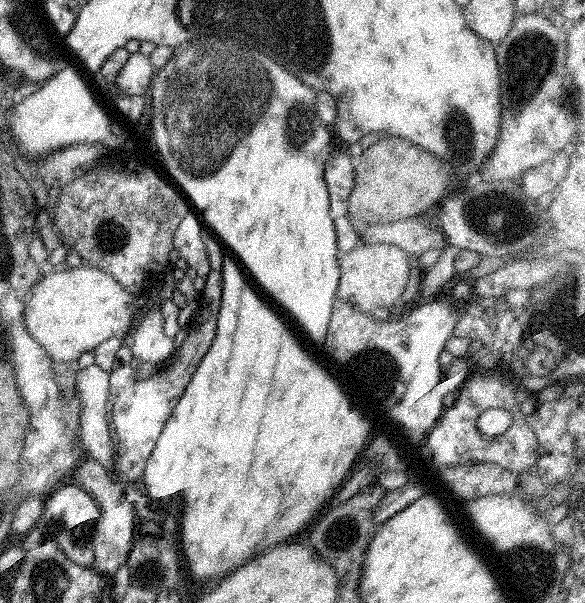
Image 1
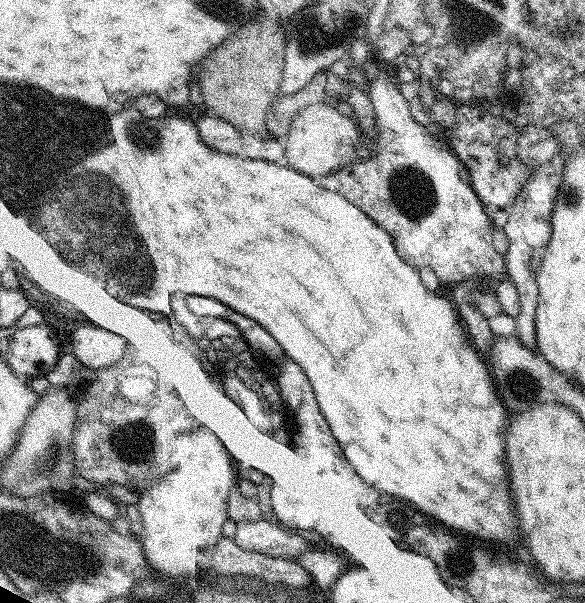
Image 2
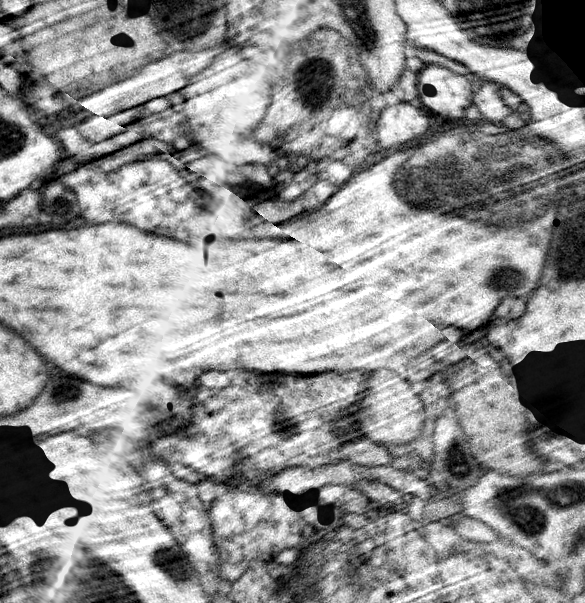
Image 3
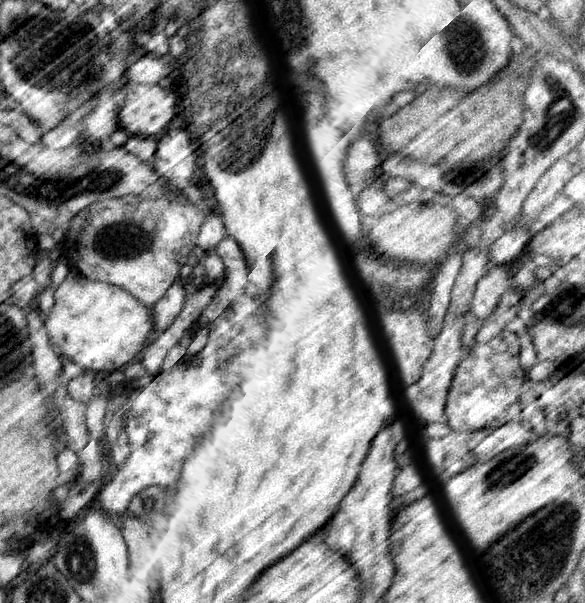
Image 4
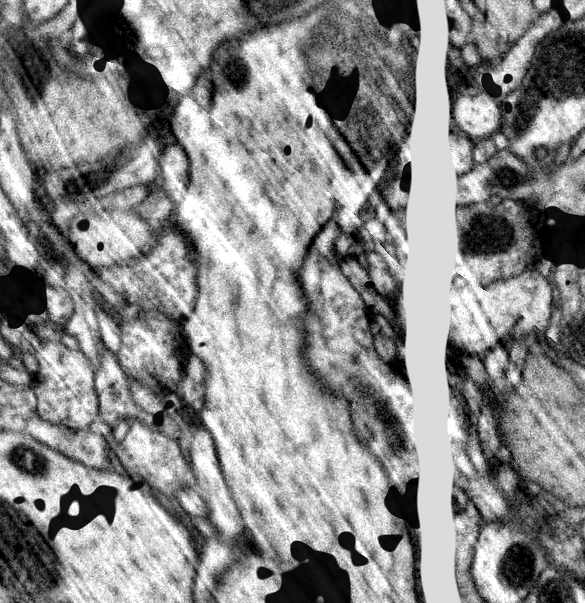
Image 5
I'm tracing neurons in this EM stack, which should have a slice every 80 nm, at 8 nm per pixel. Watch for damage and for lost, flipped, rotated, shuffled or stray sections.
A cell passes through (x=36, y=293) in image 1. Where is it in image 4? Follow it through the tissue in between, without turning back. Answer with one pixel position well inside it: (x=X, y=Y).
(x=101, y=327)

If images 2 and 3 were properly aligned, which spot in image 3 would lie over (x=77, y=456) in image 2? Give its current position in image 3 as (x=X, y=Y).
(x=337, y=29)

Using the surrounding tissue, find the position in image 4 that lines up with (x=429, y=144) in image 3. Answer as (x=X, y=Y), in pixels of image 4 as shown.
(x=201, y=133)

